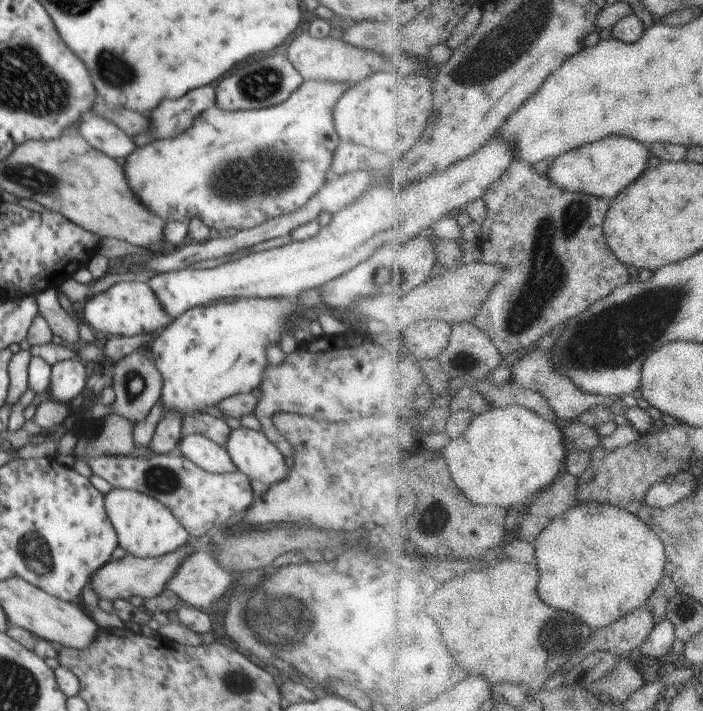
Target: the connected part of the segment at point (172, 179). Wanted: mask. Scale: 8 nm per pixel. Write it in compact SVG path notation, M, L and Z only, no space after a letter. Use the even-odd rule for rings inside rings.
M308 80L302 81L288 100L271 107L229 111L214 105L199 114L193 126L182 129L176 138L156 140L126 156L122 170L128 178L128 186L138 202L165 223L176 220L187 224L192 218L200 218L208 230L218 234L230 228L242 232L292 213L320 192L331 176L334 151L340 146L334 107L350 87L348 82Z

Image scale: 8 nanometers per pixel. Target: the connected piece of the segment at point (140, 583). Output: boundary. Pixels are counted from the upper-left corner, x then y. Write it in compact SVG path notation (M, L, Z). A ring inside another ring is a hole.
M178 549L176 552L158 556L158 558L140 558L127 554L120 560L113 558L108 561L102 568L99 568L92 579L92 590L98 594L99 600L114 602L115 600L129 600L132 596L141 596L142 598L157 597L162 590L166 589L166 582L176 574L178 566L184 562L184 558L192 550L184 552Z

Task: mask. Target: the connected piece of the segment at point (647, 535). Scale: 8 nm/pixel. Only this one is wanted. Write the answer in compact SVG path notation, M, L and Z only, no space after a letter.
M600 501L582 503L574 508L570 508L562 516L555 517L550 523L550 526L539 535L534 543L537 556L536 561L541 572L541 584L539 588L542 600L546 600L548 604L552 604L554 608L564 608L564 610L572 612L572 614L587 622L595 631L617 623L633 612L646 607L646 604L654 596L654 593L658 590L658 587L662 584L662 580L666 576L666 566L669 560L664 540L662 540L658 532L654 532L654 529L650 528L649 524L646 524L645 520L642 520L641 517L636 516L636 514L625 508Z

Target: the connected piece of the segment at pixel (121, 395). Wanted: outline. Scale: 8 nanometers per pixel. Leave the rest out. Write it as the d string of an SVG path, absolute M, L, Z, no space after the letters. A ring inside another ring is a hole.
M138 349L122 358L114 368L116 370L114 370L113 389L116 399L109 410L137 424L146 419L152 406L158 402L163 387L162 375L156 370L153 361L150 361L146 355L142 354L142 350Z

